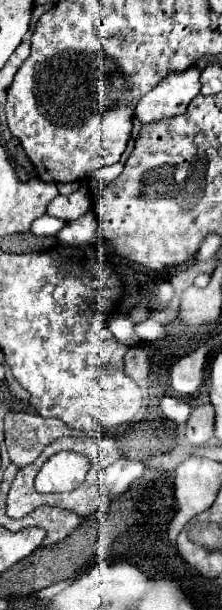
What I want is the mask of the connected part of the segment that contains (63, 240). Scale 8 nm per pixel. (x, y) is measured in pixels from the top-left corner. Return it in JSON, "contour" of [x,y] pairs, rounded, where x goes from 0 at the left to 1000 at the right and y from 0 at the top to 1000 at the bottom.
{"contour":[[[401,344],[383,354],[365,354],[338,364],[302,364],[284,377],[257,384],[266,400],[284,403],[419,402],[446,390],[446,370],[437,354],[419,344]]]}

